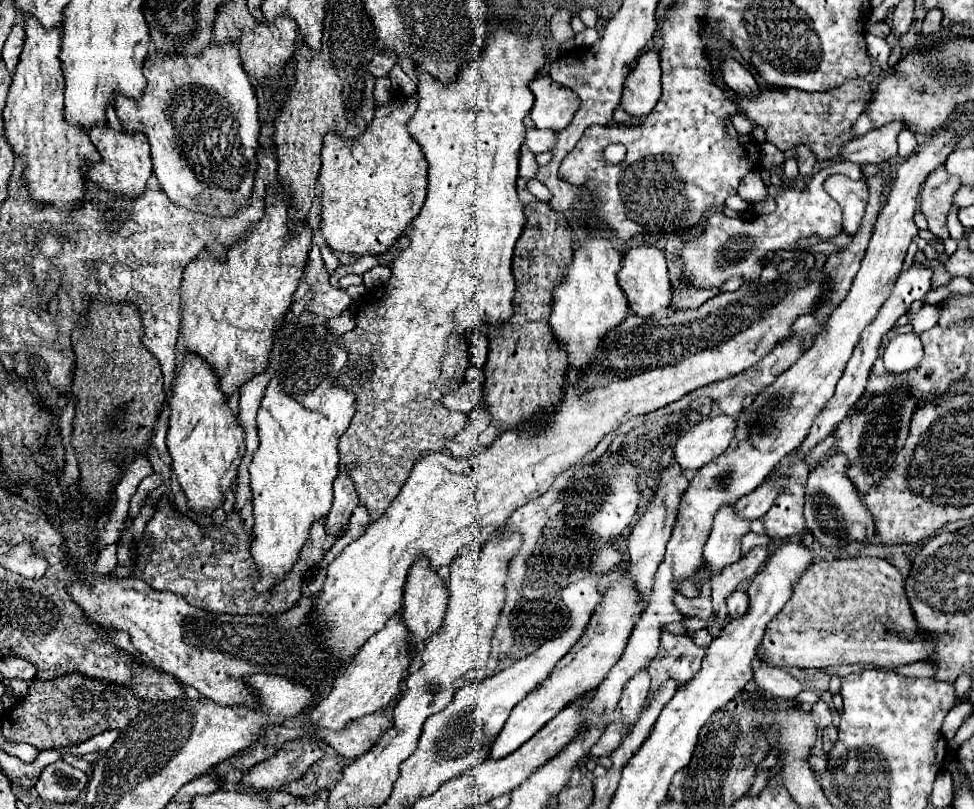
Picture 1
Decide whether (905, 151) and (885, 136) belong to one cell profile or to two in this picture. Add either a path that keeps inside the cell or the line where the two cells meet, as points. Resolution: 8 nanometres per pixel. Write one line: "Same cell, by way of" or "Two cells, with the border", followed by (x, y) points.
Two cells, with the border (898, 154), (898, 135), (903, 130), (908, 129)

